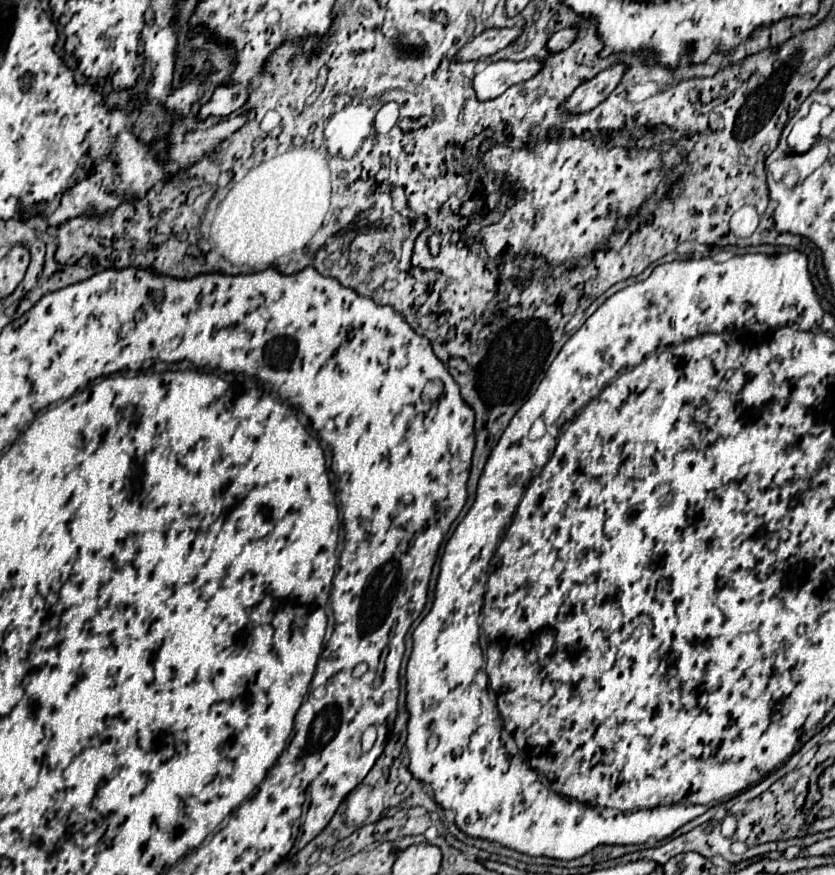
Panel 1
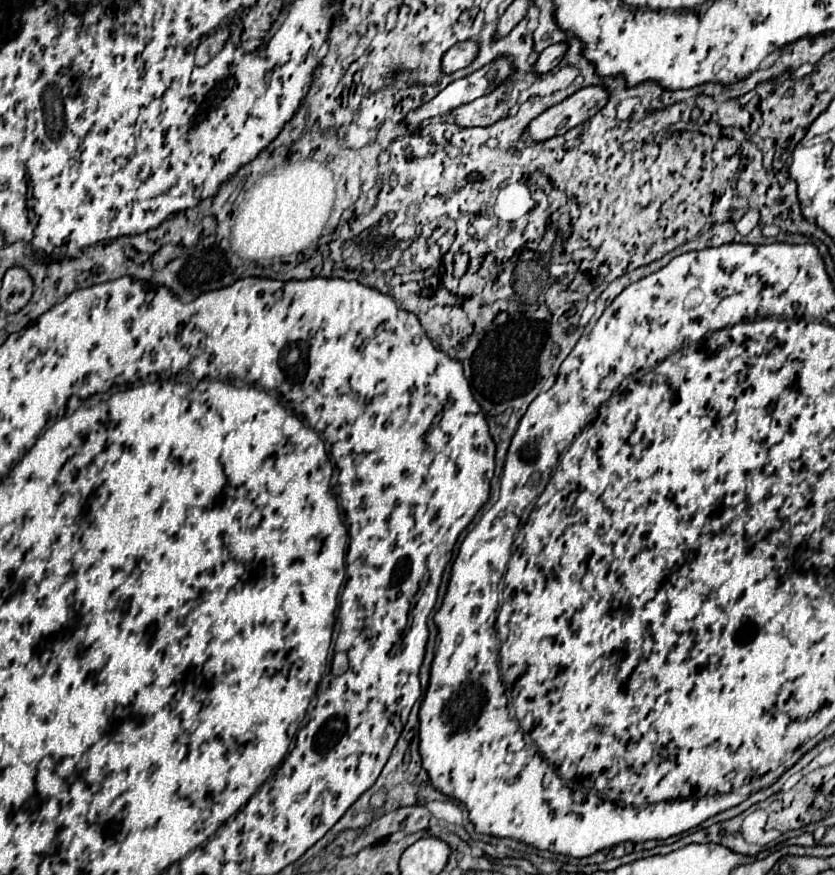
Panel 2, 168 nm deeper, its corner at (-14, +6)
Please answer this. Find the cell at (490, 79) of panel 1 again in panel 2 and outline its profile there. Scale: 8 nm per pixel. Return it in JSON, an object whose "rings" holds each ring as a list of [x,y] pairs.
{"rings":[[[497,58],[495,62],[483,66],[481,70],[473,72],[467,78],[451,82],[447,88],[443,88],[435,98],[429,102],[423,102],[419,108],[411,110],[403,118],[403,126],[409,130],[415,130],[421,126],[421,122],[431,120],[435,116],[441,116],[461,104],[467,104],[483,94],[489,94],[491,90],[497,88],[505,80],[505,76],[511,74],[511,66],[507,58]]]}

